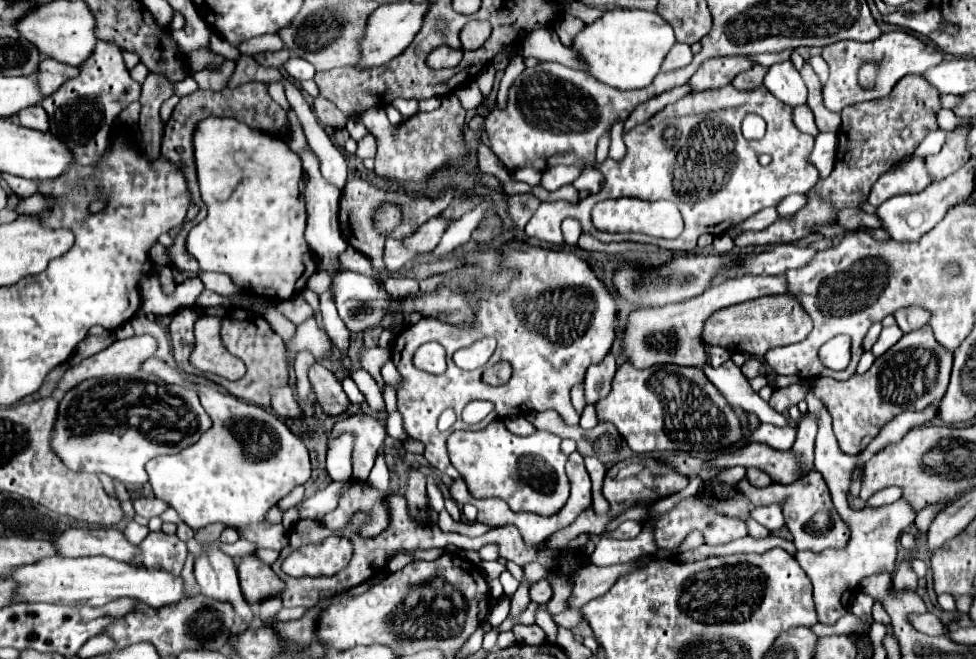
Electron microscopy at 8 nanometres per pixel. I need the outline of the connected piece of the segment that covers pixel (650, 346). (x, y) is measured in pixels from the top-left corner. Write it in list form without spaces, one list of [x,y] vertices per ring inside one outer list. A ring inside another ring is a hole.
[[[747,275],[747,277],[727,279],[723,283],[717,283],[717,285],[709,287],[703,295],[683,301],[683,303],[651,307],[651,309],[637,309],[627,317],[627,325],[625,325],[623,339],[621,339],[623,355],[637,369],[647,369],[647,367],[665,365],[665,363],[697,367],[701,363],[707,363],[703,325],[709,315],[713,315],[715,311],[719,311],[723,307],[737,305],[741,301],[757,299],[763,295],[781,295],[781,293],[787,293],[787,281],[783,275],[777,275],[777,277]]]

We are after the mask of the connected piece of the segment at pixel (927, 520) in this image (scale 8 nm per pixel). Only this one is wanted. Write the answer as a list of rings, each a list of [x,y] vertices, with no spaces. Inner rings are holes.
[[[931,505],[931,507],[923,509],[923,511],[919,511],[919,515],[917,515],[917,519],[915,519],[915,525],[917,525],[919,533],[925,533],[925,531],[929,529],[933,517],[935,517],[941,509],[943,509],[943,505]]]

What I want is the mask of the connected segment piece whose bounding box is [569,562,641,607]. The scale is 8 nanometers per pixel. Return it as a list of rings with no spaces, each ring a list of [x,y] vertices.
[[[623,563],[623,565],[611,565],[611,567],[597,567],[597,565],[587,565],[575,573],[575,587],[573,587],[573,597],[571,597],[571,607],[583,607],[587,601],[593,597],[603,595],[613,587],[613,583],[633,570],[638,563]]]

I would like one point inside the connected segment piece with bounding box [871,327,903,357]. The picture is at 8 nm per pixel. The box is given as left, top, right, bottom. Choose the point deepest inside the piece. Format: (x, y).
(889, 336)

